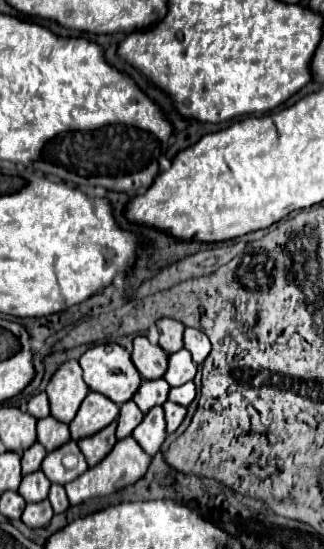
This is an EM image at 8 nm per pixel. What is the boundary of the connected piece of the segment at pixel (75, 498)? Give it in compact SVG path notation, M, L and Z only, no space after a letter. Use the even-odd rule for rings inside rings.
M130 436L130 438L124 438L122 442L116 442L112 454L108 454L98 466L94 468L88 468L86 474L82 478L76 478L74 482L66 484L66 494L68 494L68 500L72 506L76 504L82 504L90 498L100 498L100 496L110 496L110 494L116 494L120 488L126 488L126 486L132 486L136 484L140 478L146 476L150 468L150 456L138 446L138 442Z

